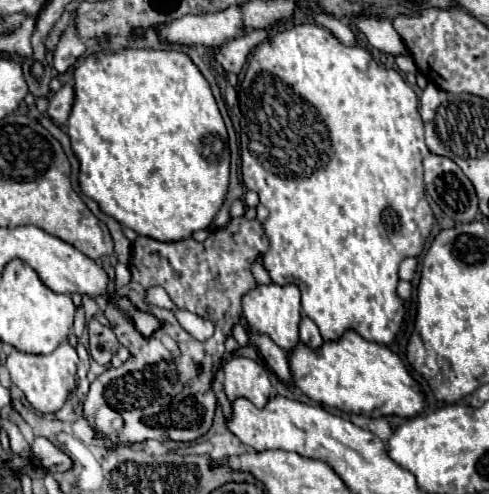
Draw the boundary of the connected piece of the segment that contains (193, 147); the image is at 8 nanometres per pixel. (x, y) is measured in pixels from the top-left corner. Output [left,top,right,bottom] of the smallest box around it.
[67,46,229,242]

